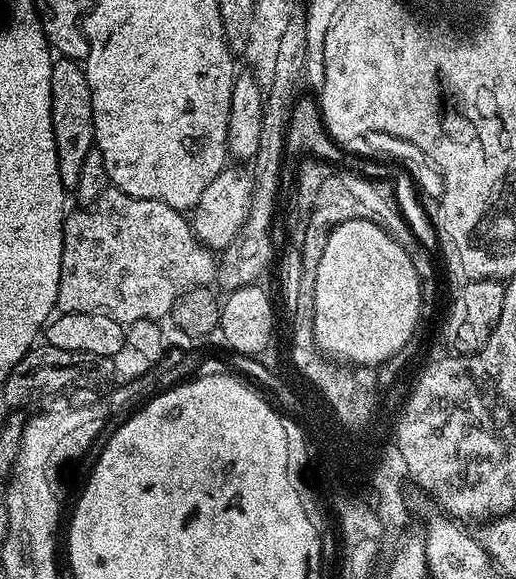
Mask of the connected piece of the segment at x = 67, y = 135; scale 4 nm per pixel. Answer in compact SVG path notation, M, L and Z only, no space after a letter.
M57 57L53 60L51 69L51 121L55 133L55 153L57 154L57 168L59 181L66 189L76 188L79 184L79 173L83 170L83 160L87 153L94 150L93 141L93 110L91 109L91 89L87 85L85 68L78 60Z

